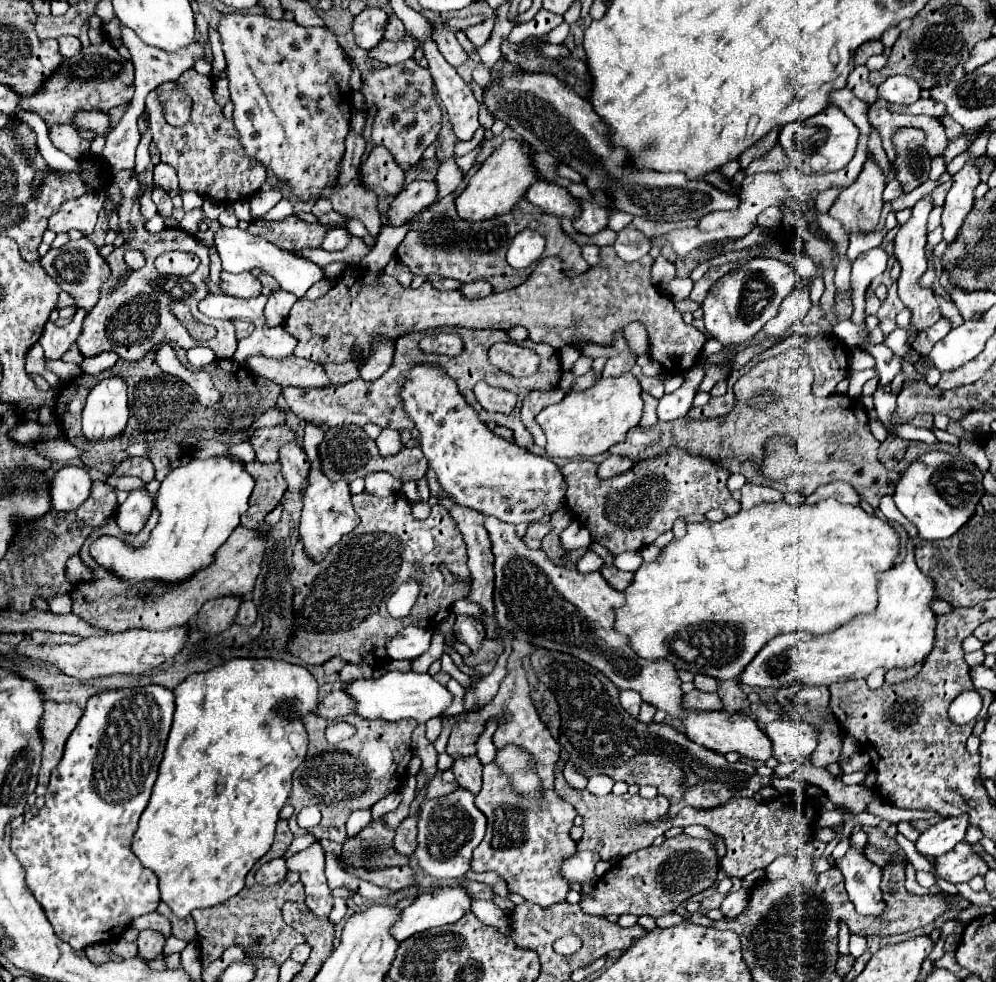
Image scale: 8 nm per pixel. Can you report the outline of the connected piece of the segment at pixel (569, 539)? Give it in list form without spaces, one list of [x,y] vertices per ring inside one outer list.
[[[568,525],[568,527],[562,531],[560,541],[562,541],[562,547],[564,547],[564,549],[570,549],[570,551],[582,549],[582,547],[586,549],[586,547],[590,547],[590,543],[592,543],[590,533],[588,533],[582,525]]]

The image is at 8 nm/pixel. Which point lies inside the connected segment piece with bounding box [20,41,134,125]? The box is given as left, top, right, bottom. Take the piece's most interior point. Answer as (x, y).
(99, 78)

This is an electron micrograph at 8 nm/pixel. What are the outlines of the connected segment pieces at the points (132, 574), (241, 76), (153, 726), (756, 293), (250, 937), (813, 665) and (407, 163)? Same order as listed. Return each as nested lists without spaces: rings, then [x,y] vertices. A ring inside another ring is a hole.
[[[216,455],[180,465],[172,469],[160,485],[156,499],[160,521],[148,543],[140,549],[132,549],[116,537],[100,537],[92,543],[90,555],[98,565],[126,581],[184,581],[198,569],[210,565],[216,549],[240,525],[240,515],[248,509],[254,485],[254,477],[246,471],[246,463],[234,455]]]
[[[222,13],[218,33],[226,57],[230,99],[234,103],[234,127],[244,153],[274,173],[278,181],[298,197],[298,203],[314,203],[322,191],[338,179],[346,151],[344,141],[350,133],[352,65],[344,49],[326,27],[304,27],[296,21],[276,21],[268,15],[254,13]]]
[[[162,685],[110,689],[92,695],[78,727],[66,743],[60,765],[52,771],[46,805],[36,817],[12,833],[10,849],[26,871],[28,891],[44,909],[54,933],[74,949],[118,941],[134,917],[154,911],[160,901],[158,877],[134,857],[132,837],[158,777],[172,715],[174,693]]]
[[[770,257],[750,259],[748,263],[740,265],[740,269],[726,273],[708,291],[706,299],[702,301],[706,331],[714,339],[728,337],[728,339],[718,339],[722,345],[734,345],[754,337],[764,327],[766,321],[778,315],[780,303],[796,287],[796,281],[798,281],[796,271],[784,261],[770,259]],[[734,333],[736,333],[736,339],[732,339]]]
[[[278,819],[278,827],[276,827],[276,837],[274,837],[274,845],[270,847],[268,853],[255,863],[254,867],[246,877],[246,885],[244,889],[220,903],[214,905],[212,909],[198,909],[192,911],[192,917],[196,921],[196,931],[198,931],[198,945],[200,945],[200,957],[202,957],[202,965],[208,965],[212,961],[216,961],[228,947],[242,947],[246,949],[246,953],[250,957],[268,957],[272,961],[276,961],[276,965],[282,965],[288,957],[294,945],[302,943],[304,937],[294,931],[290,925],[284,923],[282,919],[282,903],[288,901],[304,901],[304,887],[302,883],[290,885],[286,881],[280,881],[276,885],[260,885],[256,883],[254,876],[256,871],[262,864],[271,860],[271,858],[282,857],[286,849],[290,847],[294,835],[288,827],[286,819]]]
[[[914,549],[908,551],[902,563],[880,573],[878,595],[876,613],[858,617],[832,633],[786,633],[774,637],[752,659],[738,681],[750,687],[776,689],[790,683],[832,685],[854,677],[866,679],[876,669],[908,669],[924,661],[936,641],[936,613],[930,605],[938,599],[938,593],[932,577],[924,575],[914,563]]]
[[[416,59],[388,67],[372,67],[362,77],[360,91],[366,105],[376,111],[370,137],[372,143],[384,145],[402,169],[416,165],[442,127],[442,113],[428,69],[420,67]]]

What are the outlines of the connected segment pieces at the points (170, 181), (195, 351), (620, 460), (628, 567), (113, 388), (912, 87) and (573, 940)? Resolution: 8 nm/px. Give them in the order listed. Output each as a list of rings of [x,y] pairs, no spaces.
[[[158,163],[158,165],[156,165],[156,171],[154,171],[154,181],[156,181],[156,185],[160,185],[160,187],[166,189],[166,191],[176,191],[176,189],[178,189],[176,171],[174,171],[170,165]]]
[[[192,347],[192,349],[188,351],[188,361],[190,361],[190,365],[196,367],[196,369],[206,367],[206,365],[212,363],[214,359],[216,359],[216,353],[212,353],[212,349],[208,349],[208,347]]]
[[[608,455],[600,467],[598,467],[598,475],[602,479],[608,479],[608,477],[614,477],[614,475],[620,475],[624,471],[632,469],[632,461],[628,461],[628,457],[620,457],[620,455]]]
[[[626,551],[616,555],[614,566],[622,571],[635,572],[643,562],[643,558],[639,551]]]
[[[108,377],[94,385],[88,393],[84,411],[82,411],[82,431],[88,441],[110,441],[124,433],[128,423],[128,393],[126,381],[122,377]]]
[[[906,75],[888,77],[880,87],[878,95],[890,103],[914,103],[920,99],[920,85]]]
[[[566,935],[566,937],[560,937],[556,943],[554,943],[554,951],[562,953],[562,955],[572,955],[580,949],[580,939],[578,937],[572,937],[572,935]]]

